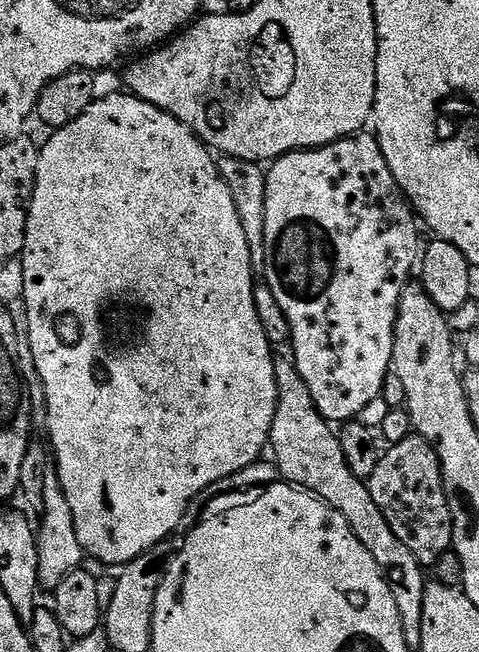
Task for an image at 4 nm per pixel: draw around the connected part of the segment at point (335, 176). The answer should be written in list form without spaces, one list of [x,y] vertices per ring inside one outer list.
[[[357,134],[344,140],[336,140],[333,144],[325,144],[322,148],[290,152],[271,161],[266,175],[266,230],[264,231],[264,263],[263,283],[267,284],[274,294],[274,299],[281,307],[282,313],[289,323],[291,343],[291,359],[296,365],[302,382],[310,389],[310,398],[314,398],[314,406],[321,416],[329,422],[347,422],[357,419],[360,411],[364,410],[374,398],[384,391],[384,379],[390,374],[392,367],[392,347],[394,346],[394,326],[396,311],[405,284],[409,283],[411,274],[418,264],[422,252],[420,236],[416,233],[418,220],[413,209],[404,198],[394,174],[390,174],[390,166],[386,166],[386,158],[382,154],[380,144],[375,135]]]

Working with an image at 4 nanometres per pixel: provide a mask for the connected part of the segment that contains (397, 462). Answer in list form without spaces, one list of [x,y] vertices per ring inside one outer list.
[[[415,434],[391,445],[381,455],[374,474],[366,481],[374,506],[382,510],[382,518],[390,522],[390,530],[398,534],[398,542],[414,554],[421,566],[431,566],[452,548],[452,515],[444,493],[440,459],[425,440]]]

